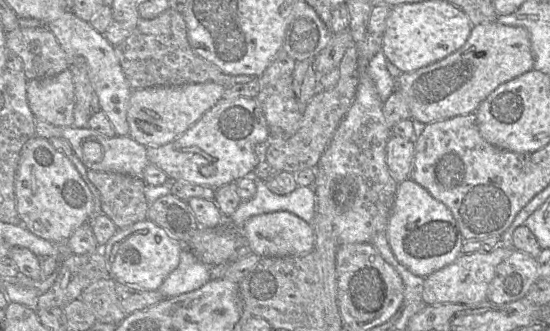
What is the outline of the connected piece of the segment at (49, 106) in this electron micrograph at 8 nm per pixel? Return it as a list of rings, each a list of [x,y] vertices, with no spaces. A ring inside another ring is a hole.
[[[70,69],[49,78],[28,80],[26,94],[36,118],[59,127],[73,126],[75,91]]]

